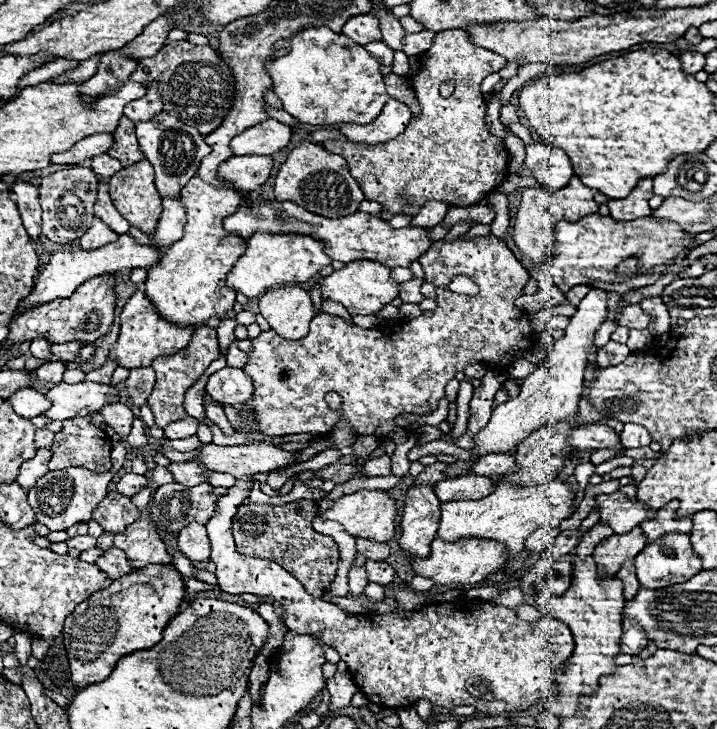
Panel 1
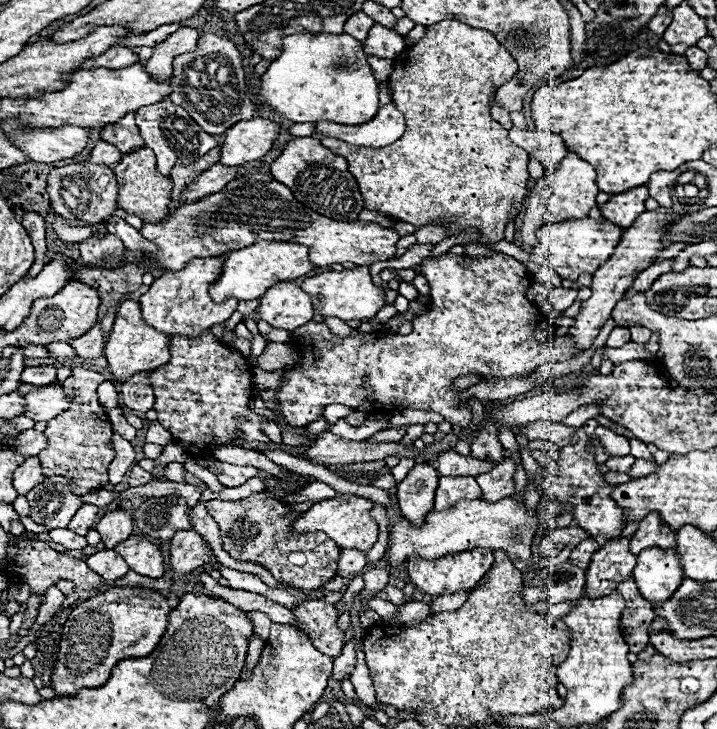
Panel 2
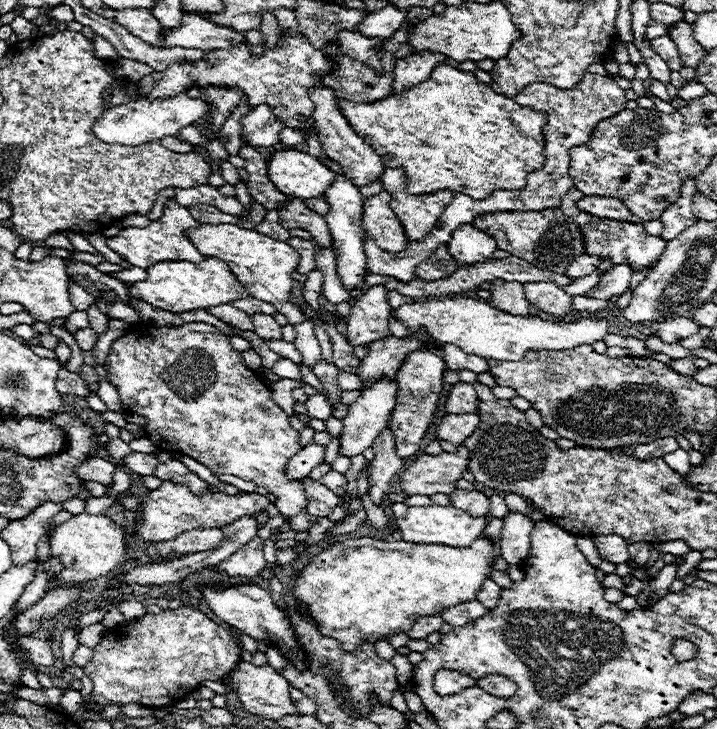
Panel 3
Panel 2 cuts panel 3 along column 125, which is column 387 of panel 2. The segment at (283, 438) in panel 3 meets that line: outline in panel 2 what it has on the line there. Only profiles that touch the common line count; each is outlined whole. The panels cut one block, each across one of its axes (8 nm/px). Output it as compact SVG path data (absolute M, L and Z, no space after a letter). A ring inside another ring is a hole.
M446 252L446 254L438 256L438 258L426 258L426 260L422 262L422 274L428 278L428 284L430 284L430 288L432 288L432 292L430 292L430 310L424 312L422 316L418 316L418 318L412 322L412 334L406 334L406 336L400 336L400 334L384 336L382 332L364 334L356 332L354 336L338 338L338 336L334 336L334 334L328 330L328 326L326 326L324 322L308 322L308 324L300 326L300 328L296 328L296 330L292 332L292 344L296 346L296 342L298 342L298 352L302 354L302 362L300 362L296 368L286 370L284 378L282 378L282 386L276 390L276 392L278 392L278 394L276 394L276 400L280 402L280 414L284 416L284 420L288 422L288 426L294 426L294 428L298 428L298 426L308 426L310 422L314 422L314 420L318 420L318 418L322 416L322 412L324 412L324 408L326 408L328 404L340 402L340 404L358 408L364 398L370 398L370 400L374 402L374 406L380 406L380 408L392 408L392 406L396 406L396 408L432 410L432 412L442 414L450 424L468 428L470 422L472 422L472 410L470 410L468 402L466 402L466 404L460 404L458 394L452 392L452 382L454 382L456 378L460 378L462 374L464 374L464 376L466 376L466 374L474 374L474 376L478 376L478 378L482 378L482 380L512 378L512 376L514 376L514 378L518 378L518 376L530 376L538 366L542 366L542 364L546 364L546 362L550 360L550 354L552 354L552 352L550 352L549 328L552 327L552 325L546 317L542 316L540 310L534 308L534 306L530 304L530 300L526 298L526 290L528 290L528 286L532 284L532 278L530 278L528 270L526 270L518 260L514 260L514 258L506 256L506 254L492 254L492 256L488 256L488 258L472 258L472 256L458 256L458 254ZM538 316L540 316L540 318L538 318ZM362 376L366 376L368 380L362 382Z

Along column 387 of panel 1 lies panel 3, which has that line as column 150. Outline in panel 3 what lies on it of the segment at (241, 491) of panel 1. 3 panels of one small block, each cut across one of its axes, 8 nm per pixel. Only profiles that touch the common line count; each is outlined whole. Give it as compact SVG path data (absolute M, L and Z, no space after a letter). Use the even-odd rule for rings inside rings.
M180 606L160 614L144 614L138 620L110 628L96 644L84 672L94 682L96 704L140 704L148 708L174 706L196 690L204 680L224 680L240 660L240 648L228 630L204 612ZM186 610L186 612L178 612Z

